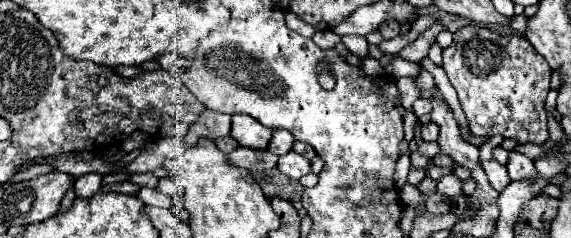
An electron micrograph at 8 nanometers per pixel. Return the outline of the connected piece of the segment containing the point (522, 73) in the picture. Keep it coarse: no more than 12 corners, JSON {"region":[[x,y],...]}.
{"region":[[466,26],[442,50],[474,136],[550,140],[552,70]]}

